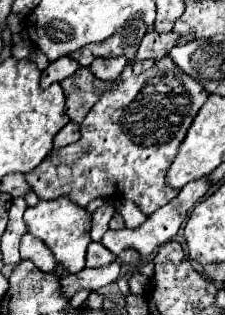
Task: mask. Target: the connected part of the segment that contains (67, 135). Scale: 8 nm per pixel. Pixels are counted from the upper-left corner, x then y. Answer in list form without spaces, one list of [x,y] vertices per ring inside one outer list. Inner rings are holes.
[[[70,122],[70,124],[66,124],[66,126],[56,134],[56,138],[54,138],[54,150],[56,150],[56,148],[62,148],[62,146],[66,146],[66,144],[78,142],[78,140],[80,140],[80,126],[74,124],[74,122]]]

